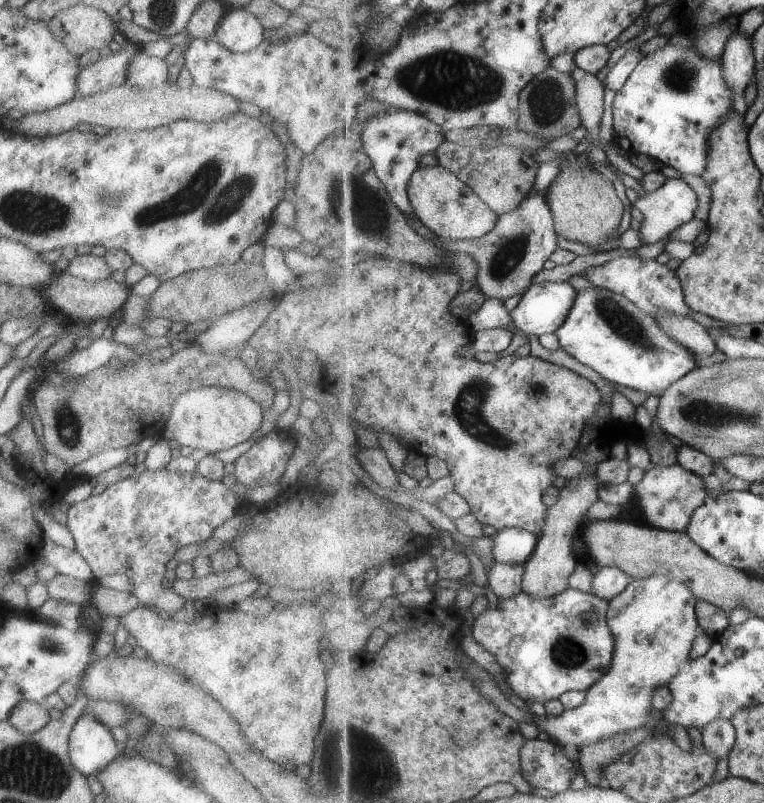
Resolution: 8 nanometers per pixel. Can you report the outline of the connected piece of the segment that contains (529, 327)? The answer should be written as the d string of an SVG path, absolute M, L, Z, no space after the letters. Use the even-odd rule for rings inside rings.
M543 282L532 285L512 310L517 328L527 335L556 333L565 324L579 292L566 282Z

